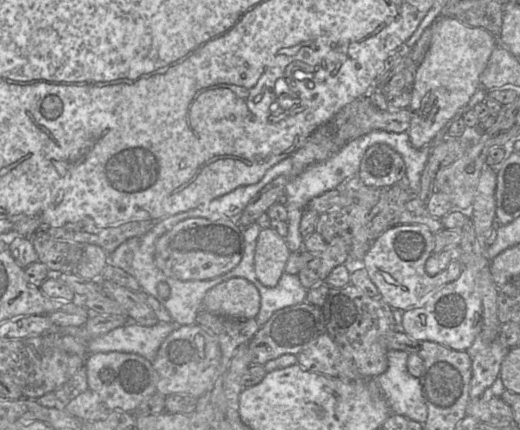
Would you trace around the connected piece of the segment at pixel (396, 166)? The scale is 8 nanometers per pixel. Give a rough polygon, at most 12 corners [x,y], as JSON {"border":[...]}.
{"border":[[374,144],[363,157],[361,181],[388,188],[405,177],[402,156]]}

